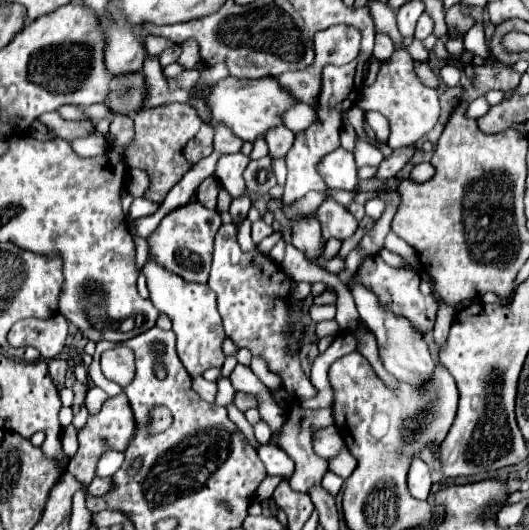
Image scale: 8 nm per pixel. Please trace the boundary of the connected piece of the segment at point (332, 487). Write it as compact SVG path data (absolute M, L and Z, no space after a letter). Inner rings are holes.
M328 472L326 478L322 480L322 486L324 486L324 490L326 490L328 494L338 496L338 492L340 492L340 488L342 488L342 478L338 478L334 472Z

